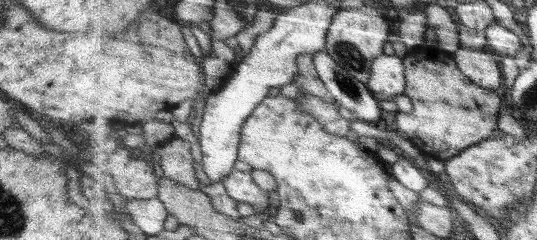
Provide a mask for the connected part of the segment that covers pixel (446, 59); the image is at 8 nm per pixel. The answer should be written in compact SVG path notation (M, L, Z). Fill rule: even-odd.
M420 46L404 57L408 87L406 94L412 100L411 113L398 113L399 133L406 136L424 155L429 155L444 163L460 155L471 146L487 141L499 133L499 115L503 109L503 97L497 91L485 89L473 83L459 67L455 54L436 47Z

